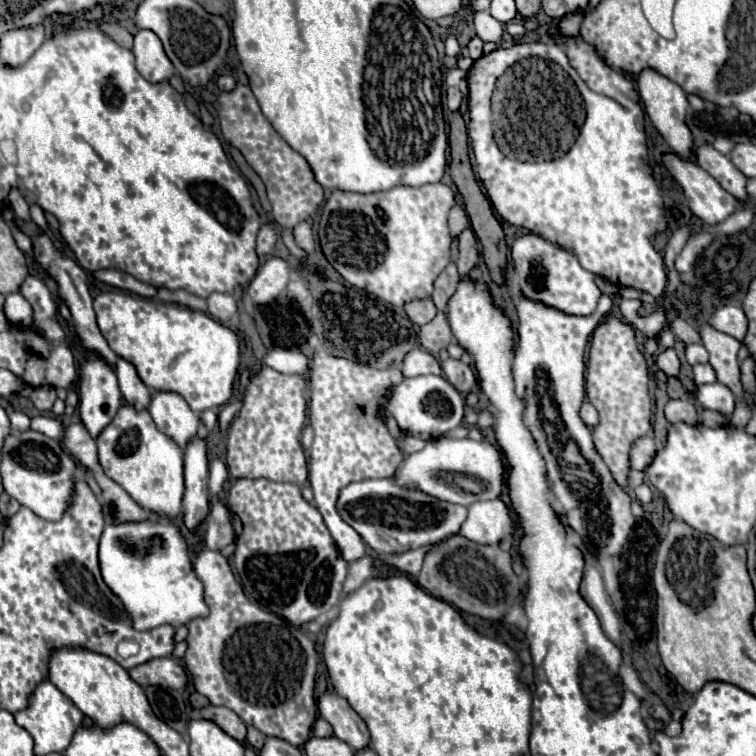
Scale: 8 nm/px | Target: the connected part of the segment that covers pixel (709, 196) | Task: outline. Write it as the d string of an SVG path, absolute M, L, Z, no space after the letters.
M666 155L664 165L680 183L692 213L704 225L716 227L736 211L738 201L694 161L680 159L678 155Z

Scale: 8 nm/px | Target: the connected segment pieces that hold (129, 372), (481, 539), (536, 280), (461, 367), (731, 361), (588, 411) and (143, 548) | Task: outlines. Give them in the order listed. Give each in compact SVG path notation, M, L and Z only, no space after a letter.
M118 357L118 361L116 361L116 377L118 377L118 383L120 383L122 397L128 403L132 403L132 407L148 407L152 391L138 377L136 367L130 361Z
M476 501L468 507L468 519L458 531L460 537L466 537L480 545L498 545L504 539L516 535L518 523L512 509L502 501Z
M534 233L518 237L510 251L512 251L514 269L518 273L518 289L526 299L538 301L546 307L554 307L566 315L588 317L596 311L596 305L600 299L600 289L594 283L594 273L586 271L578 263L574 253L570 253Z
M448 357L446 361L442 361L442 371L444 371L444 377L460 391L460 393L470 393L476 385L478 385L478 379L474 375L474 371L462 363L460 359L452 359Z
M704 327L700 335L702 335L706 351L710 353L710 365L714 367L718 381L728 385L736 393L736 397L740 397L742 395L742 381L740 381L742 373L738 363L740 341L712 327Z
M584 403L582 405L582 409L580 409L580 417L584 419L584 423L590 427L590 429L594 429L596 425L598 425L598 421L600 421L600 415L598 415L598 411L594 409L594 405L592 403Z
M172 523L106 525L100 537L100 569L108 587L120 595L138 631L158 625L180 627L186 625L188 619L208 613L186 543Z

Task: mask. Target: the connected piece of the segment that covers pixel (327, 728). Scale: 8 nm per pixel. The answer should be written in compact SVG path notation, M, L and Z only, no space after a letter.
M318 717L318 719L316 719L312 733L314 733L316 737L332 737L332 735L334 735L332 725L330 725L330 723L328 723L324 717Z

